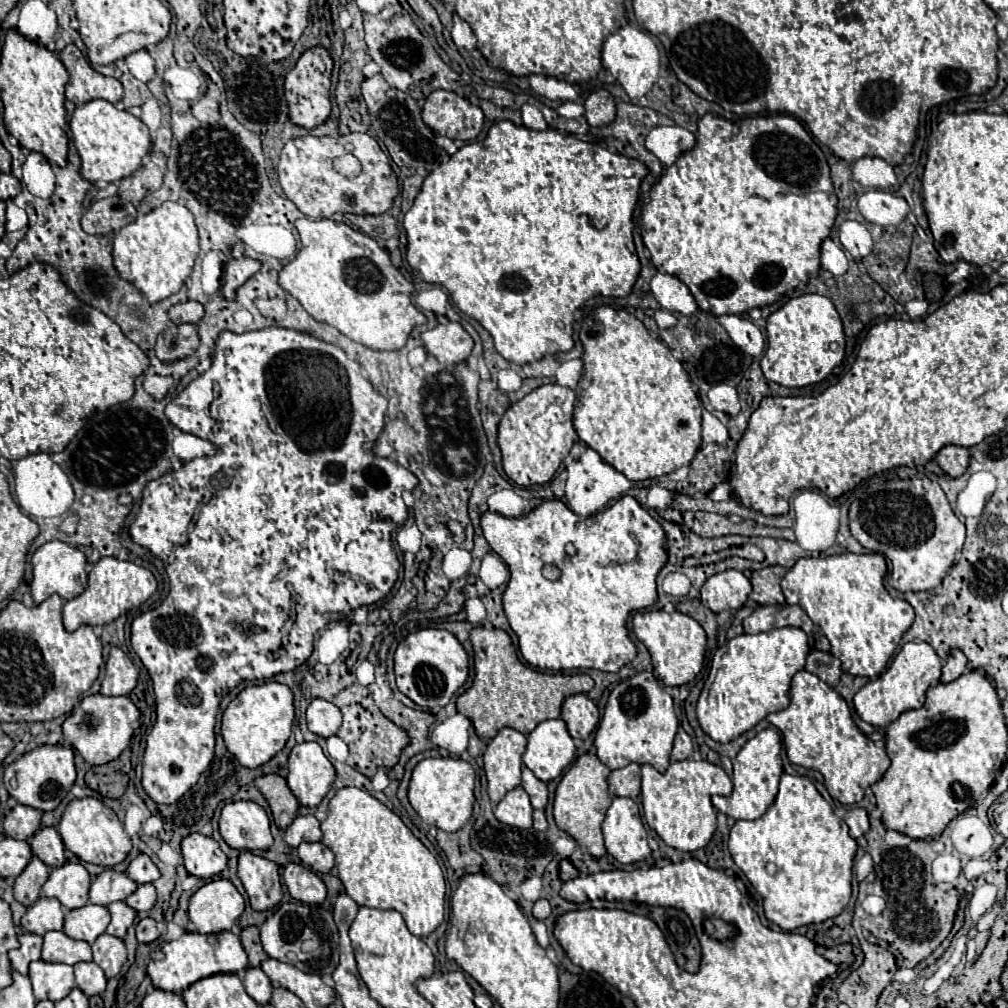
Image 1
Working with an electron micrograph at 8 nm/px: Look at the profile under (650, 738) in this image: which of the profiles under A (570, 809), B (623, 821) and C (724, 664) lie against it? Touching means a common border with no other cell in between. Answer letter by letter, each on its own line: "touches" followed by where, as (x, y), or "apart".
A: touches (602, 761)
B: apart
C: apart

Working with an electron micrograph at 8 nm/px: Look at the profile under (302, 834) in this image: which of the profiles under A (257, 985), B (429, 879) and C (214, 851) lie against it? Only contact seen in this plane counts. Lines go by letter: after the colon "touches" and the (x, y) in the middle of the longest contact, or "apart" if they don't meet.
A: apart
B: touches (321, 831)
C: apart

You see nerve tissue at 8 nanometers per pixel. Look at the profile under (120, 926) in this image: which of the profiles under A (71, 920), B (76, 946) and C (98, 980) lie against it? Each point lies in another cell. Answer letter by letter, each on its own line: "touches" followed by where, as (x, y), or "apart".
A: touches (110, 917)
B: apart
C: apart

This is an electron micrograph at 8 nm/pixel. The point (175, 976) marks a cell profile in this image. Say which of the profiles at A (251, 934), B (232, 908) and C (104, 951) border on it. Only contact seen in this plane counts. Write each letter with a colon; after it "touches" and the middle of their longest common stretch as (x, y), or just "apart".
A: touches (244, 948)
B: touches (212, 932)
C: apart

